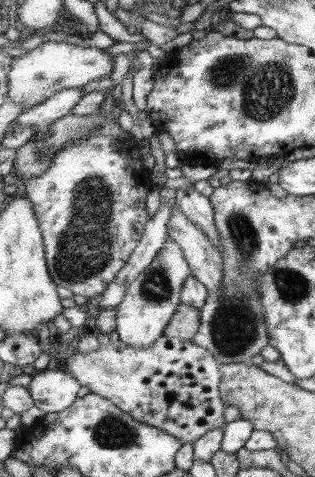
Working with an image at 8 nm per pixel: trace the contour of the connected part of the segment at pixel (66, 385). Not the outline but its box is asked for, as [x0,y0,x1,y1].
[28,369,81,413]

